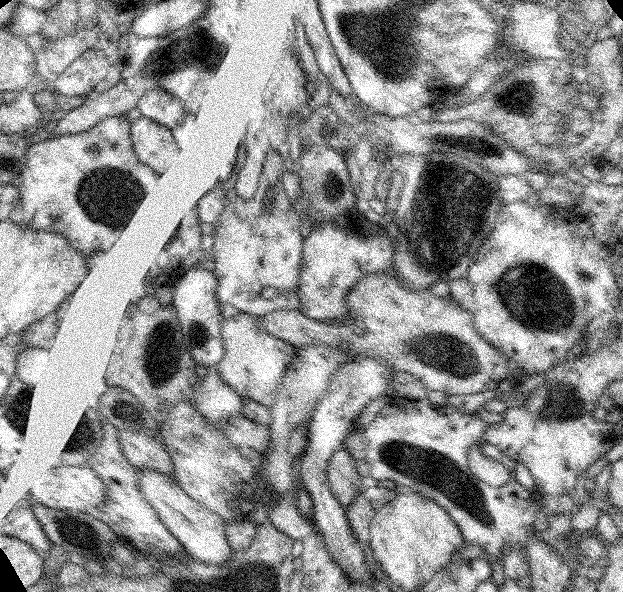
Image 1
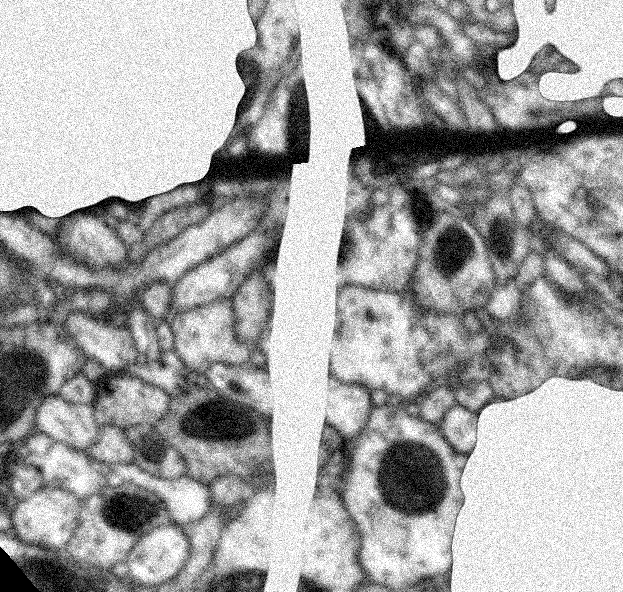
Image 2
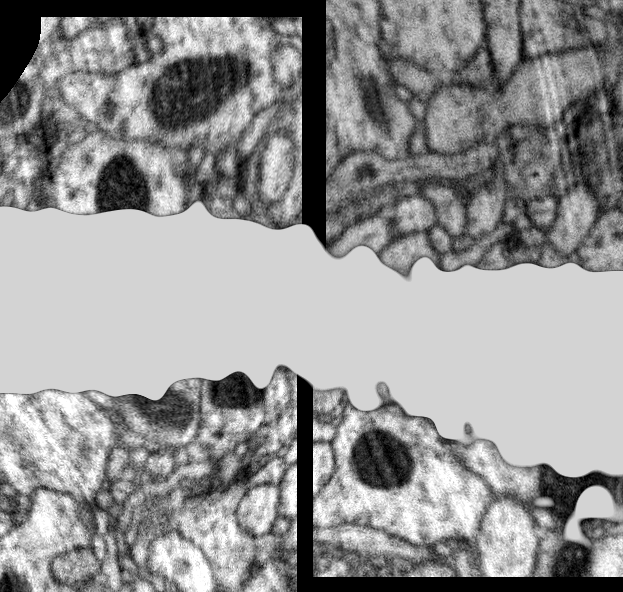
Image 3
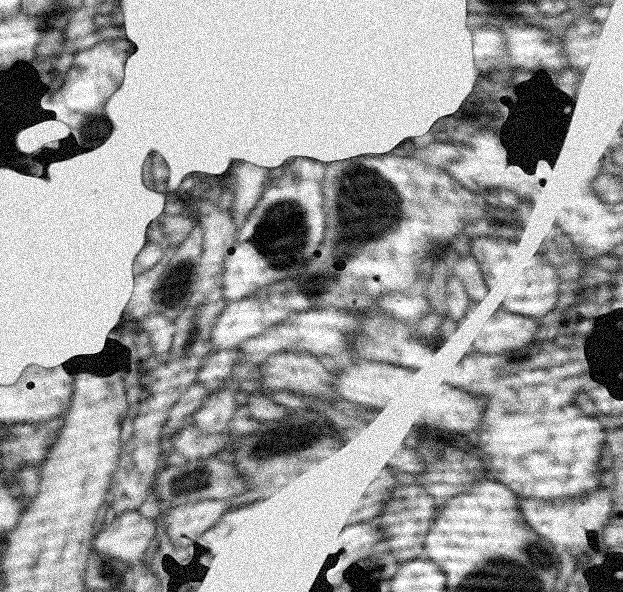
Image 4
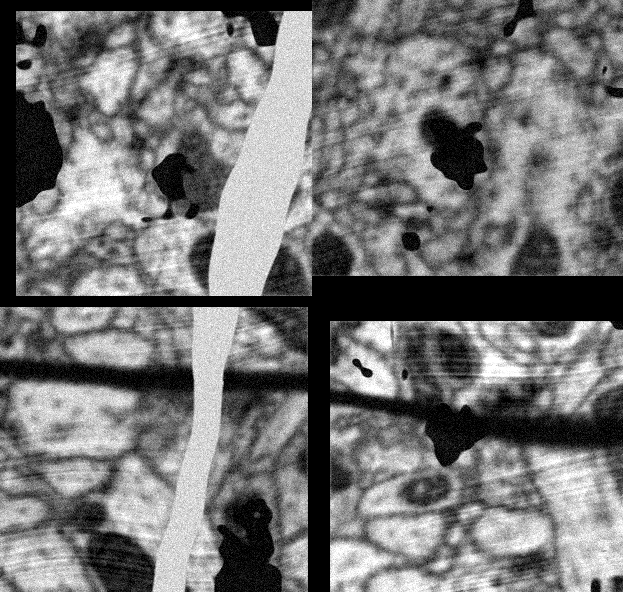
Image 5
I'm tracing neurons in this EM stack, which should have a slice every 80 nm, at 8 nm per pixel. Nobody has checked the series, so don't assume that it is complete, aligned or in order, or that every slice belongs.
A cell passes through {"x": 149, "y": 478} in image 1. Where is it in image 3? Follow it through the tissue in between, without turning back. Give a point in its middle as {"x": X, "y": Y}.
{"x": 579, "y": 207}

